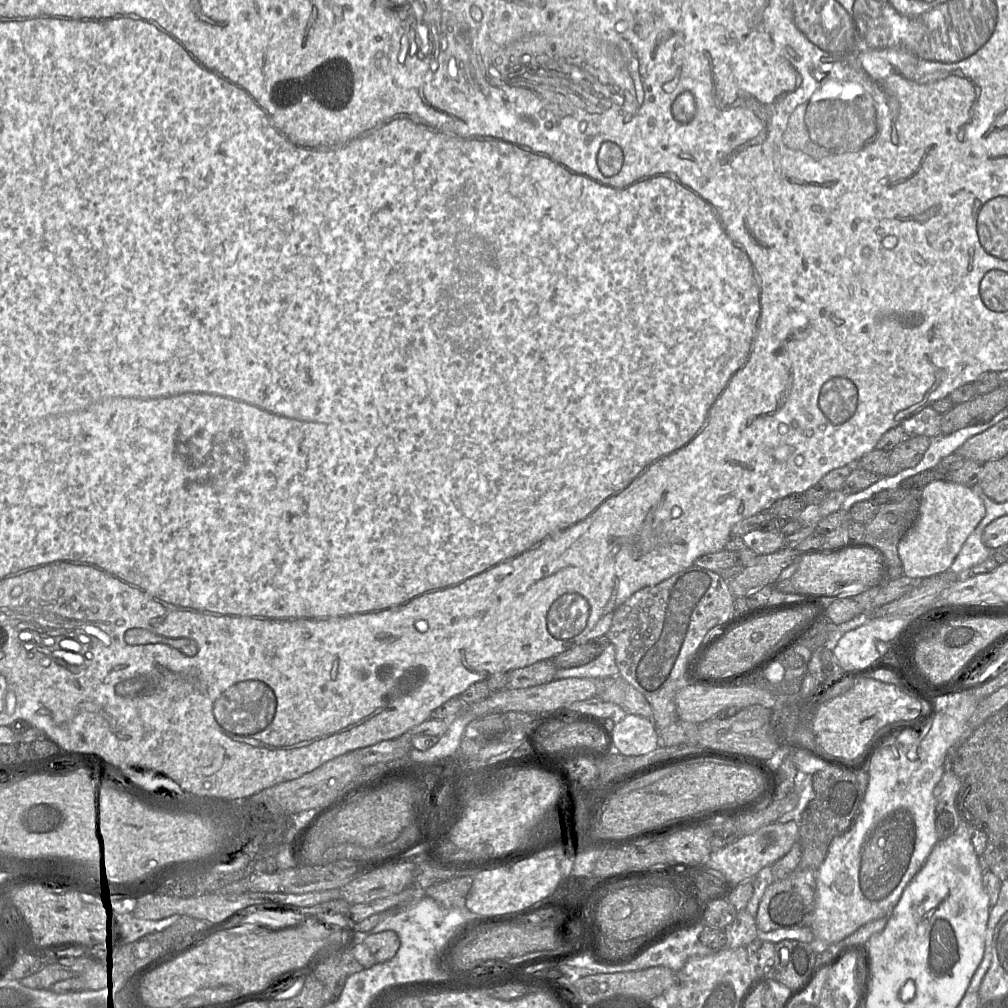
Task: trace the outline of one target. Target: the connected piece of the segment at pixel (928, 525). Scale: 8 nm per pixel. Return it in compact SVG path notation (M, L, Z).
M948 480L933 481L922 489L918 516L898 543L903 574L927 578L949 572L962 545L986 514L981 498L972 488Z

